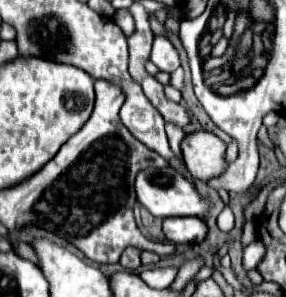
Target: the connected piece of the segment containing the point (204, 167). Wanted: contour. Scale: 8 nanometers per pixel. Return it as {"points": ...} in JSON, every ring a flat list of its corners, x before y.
{"points":[[199,130,195,134,187,134,181,144,183,158,187,164,187,170,193,178,199,180,211,180,227,170,225,150,227,144,217,138,213,132]]}

